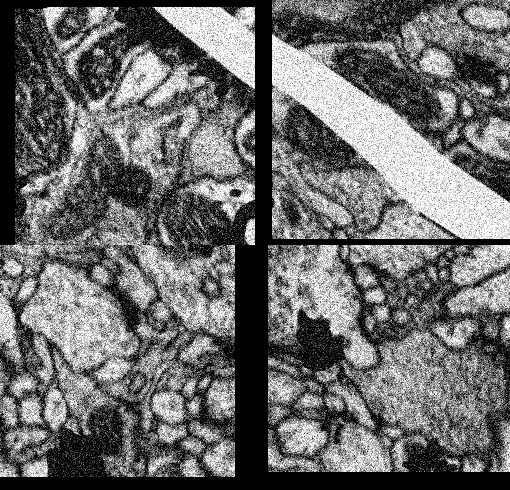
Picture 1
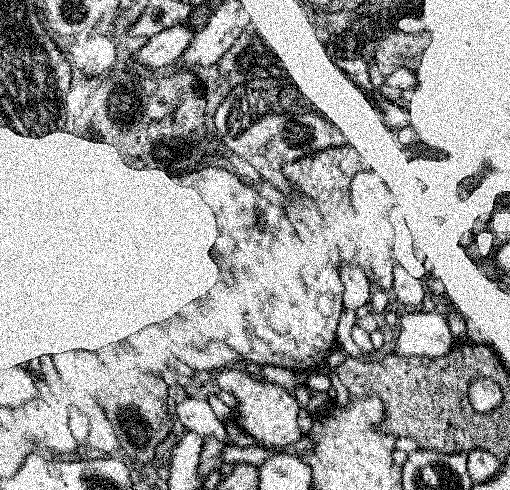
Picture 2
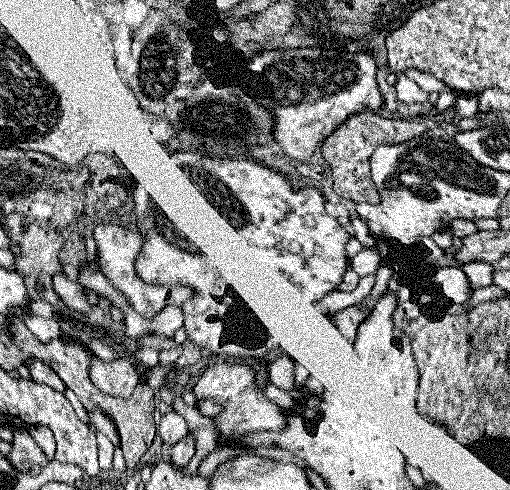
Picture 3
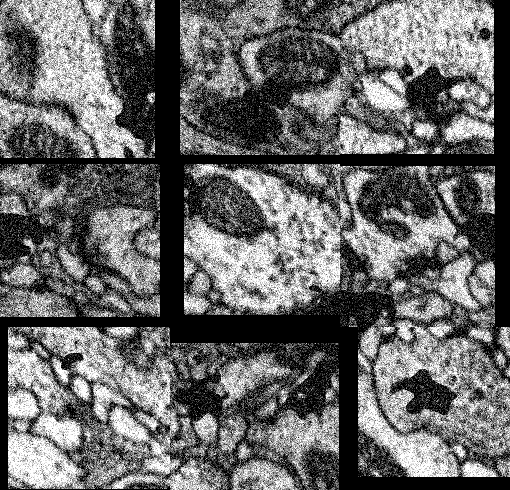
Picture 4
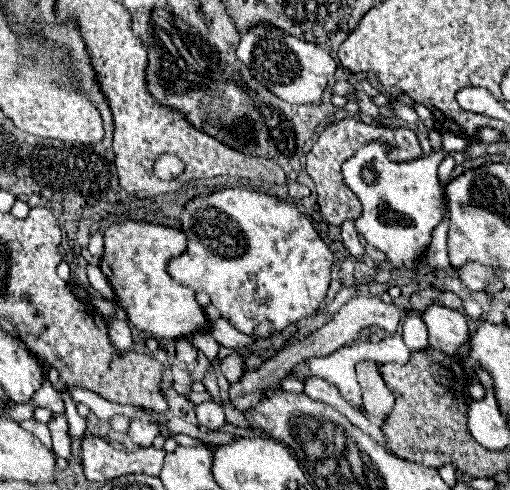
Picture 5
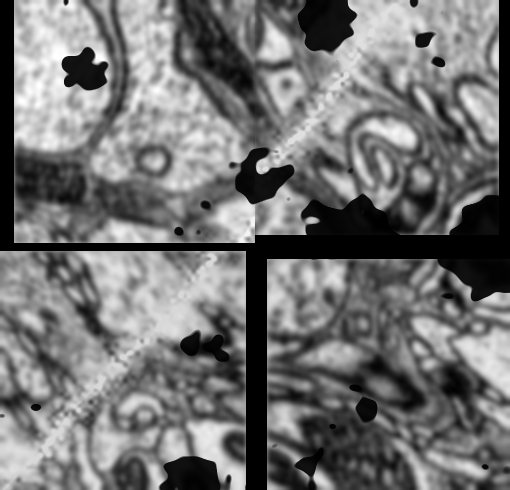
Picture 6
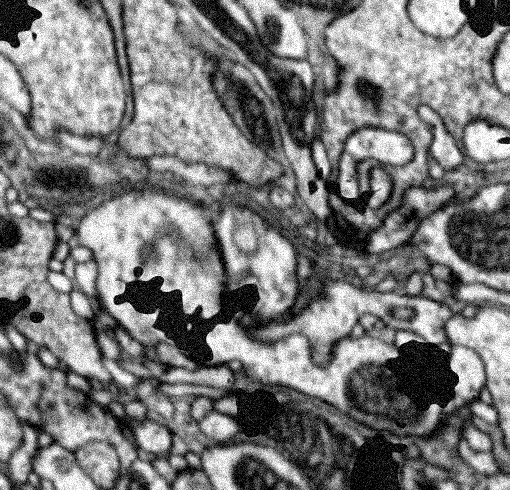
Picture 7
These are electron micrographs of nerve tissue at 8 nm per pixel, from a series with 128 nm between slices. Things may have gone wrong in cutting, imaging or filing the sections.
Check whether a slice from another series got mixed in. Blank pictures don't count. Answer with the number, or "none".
none

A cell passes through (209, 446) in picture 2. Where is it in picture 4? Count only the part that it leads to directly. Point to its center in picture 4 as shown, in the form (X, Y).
(233, 431)

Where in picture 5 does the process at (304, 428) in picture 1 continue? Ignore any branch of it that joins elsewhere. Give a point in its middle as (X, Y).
(264, 475)

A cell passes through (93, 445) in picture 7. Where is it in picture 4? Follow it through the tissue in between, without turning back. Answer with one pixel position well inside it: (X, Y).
(165, 467)

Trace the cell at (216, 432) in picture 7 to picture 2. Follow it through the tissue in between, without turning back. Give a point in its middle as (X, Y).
(196, 415)

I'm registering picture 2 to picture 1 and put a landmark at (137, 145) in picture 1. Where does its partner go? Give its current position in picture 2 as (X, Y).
(123, 134)

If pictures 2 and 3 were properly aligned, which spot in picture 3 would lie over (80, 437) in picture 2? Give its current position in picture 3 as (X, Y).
(96, 458)

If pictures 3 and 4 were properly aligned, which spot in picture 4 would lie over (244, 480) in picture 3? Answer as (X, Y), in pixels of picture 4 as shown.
(264, 484)

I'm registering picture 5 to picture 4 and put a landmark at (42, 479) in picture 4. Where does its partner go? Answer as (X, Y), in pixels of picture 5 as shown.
(39, 484)

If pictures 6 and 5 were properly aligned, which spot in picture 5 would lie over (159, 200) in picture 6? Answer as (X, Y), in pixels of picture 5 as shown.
(178, 195)

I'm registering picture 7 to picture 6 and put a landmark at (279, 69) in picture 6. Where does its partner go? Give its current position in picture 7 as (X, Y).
(299, 79)

